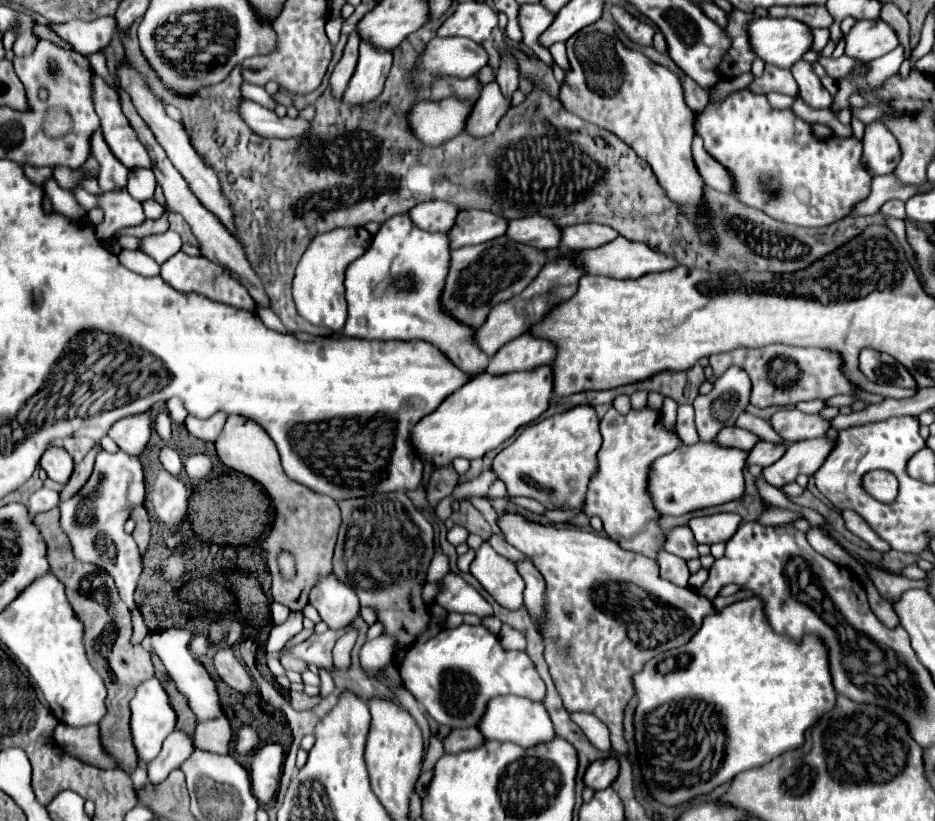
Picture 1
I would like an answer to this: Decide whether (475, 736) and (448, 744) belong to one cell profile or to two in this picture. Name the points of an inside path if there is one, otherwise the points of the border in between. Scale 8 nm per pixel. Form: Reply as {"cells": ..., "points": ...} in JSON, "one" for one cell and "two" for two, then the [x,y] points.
{"cells":"one","points":[[462,743]]}

